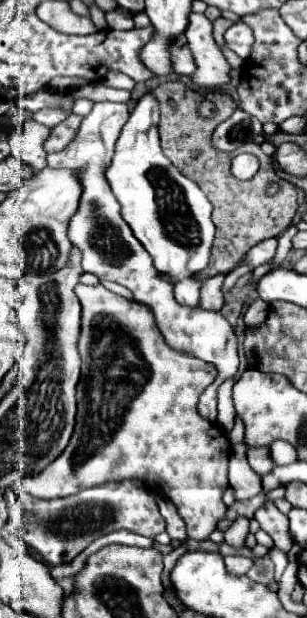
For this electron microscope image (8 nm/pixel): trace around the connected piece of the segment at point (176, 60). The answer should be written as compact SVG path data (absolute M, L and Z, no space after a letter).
M185 33L178 35L172 44L171 62L173 72L179 75L189 76L196 70L192 53L187 46Z

